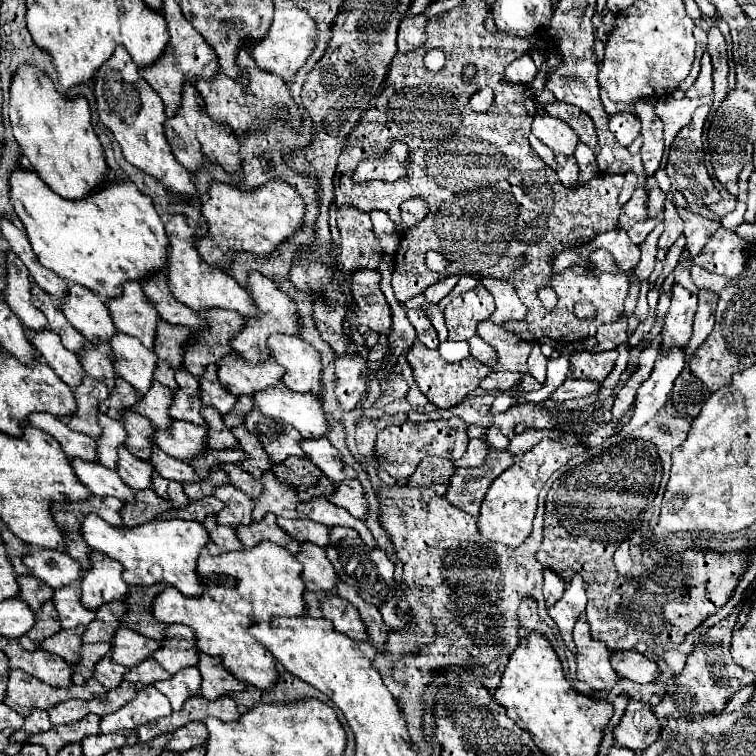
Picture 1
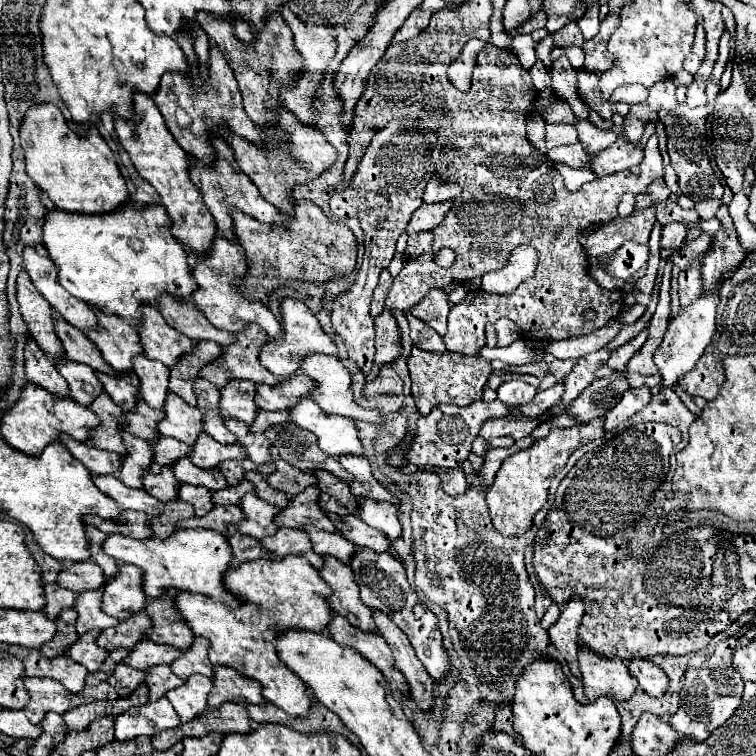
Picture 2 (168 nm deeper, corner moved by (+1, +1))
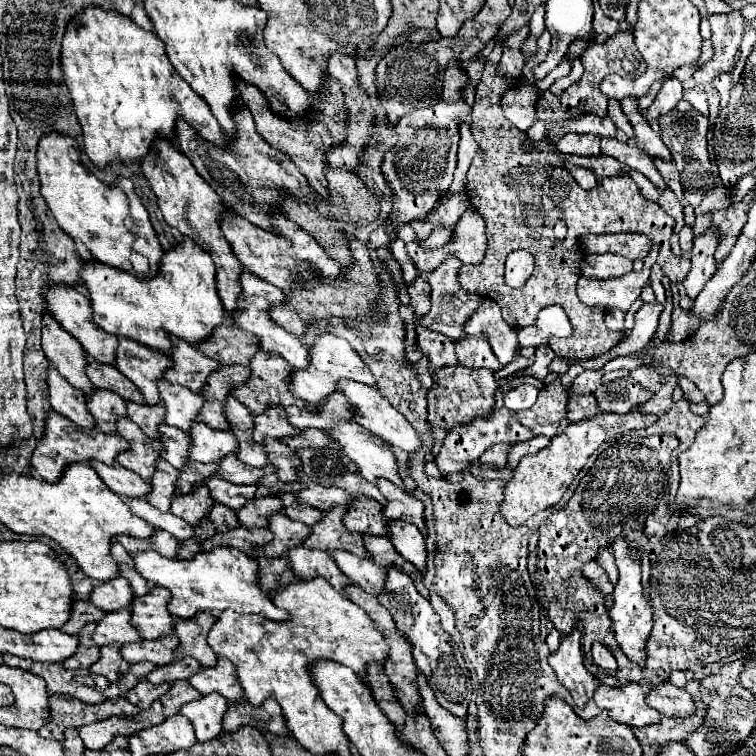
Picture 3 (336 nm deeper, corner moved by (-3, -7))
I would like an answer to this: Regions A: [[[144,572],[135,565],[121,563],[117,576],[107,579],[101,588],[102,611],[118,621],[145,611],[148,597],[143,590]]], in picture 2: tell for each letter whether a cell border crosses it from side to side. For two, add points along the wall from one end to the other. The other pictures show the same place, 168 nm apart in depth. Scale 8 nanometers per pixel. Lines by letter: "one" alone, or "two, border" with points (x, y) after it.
A: one

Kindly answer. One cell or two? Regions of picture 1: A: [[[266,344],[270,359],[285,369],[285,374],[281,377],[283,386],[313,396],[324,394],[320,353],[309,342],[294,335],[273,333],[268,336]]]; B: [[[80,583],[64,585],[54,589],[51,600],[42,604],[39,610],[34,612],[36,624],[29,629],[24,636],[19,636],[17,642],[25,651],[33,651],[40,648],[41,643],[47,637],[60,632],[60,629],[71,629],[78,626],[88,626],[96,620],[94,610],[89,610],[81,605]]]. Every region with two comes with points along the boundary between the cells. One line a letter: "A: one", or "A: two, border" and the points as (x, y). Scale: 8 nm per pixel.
A: one
B: two, border (51, 600), (56, 614), (61, 627)

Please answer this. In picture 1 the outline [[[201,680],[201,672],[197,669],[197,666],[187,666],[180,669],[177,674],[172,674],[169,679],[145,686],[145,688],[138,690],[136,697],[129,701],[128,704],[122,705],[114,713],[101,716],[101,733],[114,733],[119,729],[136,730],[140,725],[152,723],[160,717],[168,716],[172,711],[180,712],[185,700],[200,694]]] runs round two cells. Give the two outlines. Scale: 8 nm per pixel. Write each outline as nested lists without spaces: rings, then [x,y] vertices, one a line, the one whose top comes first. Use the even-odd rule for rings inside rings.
[[[187,666],[172,674],[171,678],[157,681],[152,687],[167,697],[172,711],[180,712],[185,700],[200,694],[201,680],[197,666]]]
[[[148,685],[138,690],[136,697],[128,704],[122,705],[114,713],[101,716],[100,731],[109,734],[119,729],[136,730],[140,725],[152,723],[171,712],[167,697]]]

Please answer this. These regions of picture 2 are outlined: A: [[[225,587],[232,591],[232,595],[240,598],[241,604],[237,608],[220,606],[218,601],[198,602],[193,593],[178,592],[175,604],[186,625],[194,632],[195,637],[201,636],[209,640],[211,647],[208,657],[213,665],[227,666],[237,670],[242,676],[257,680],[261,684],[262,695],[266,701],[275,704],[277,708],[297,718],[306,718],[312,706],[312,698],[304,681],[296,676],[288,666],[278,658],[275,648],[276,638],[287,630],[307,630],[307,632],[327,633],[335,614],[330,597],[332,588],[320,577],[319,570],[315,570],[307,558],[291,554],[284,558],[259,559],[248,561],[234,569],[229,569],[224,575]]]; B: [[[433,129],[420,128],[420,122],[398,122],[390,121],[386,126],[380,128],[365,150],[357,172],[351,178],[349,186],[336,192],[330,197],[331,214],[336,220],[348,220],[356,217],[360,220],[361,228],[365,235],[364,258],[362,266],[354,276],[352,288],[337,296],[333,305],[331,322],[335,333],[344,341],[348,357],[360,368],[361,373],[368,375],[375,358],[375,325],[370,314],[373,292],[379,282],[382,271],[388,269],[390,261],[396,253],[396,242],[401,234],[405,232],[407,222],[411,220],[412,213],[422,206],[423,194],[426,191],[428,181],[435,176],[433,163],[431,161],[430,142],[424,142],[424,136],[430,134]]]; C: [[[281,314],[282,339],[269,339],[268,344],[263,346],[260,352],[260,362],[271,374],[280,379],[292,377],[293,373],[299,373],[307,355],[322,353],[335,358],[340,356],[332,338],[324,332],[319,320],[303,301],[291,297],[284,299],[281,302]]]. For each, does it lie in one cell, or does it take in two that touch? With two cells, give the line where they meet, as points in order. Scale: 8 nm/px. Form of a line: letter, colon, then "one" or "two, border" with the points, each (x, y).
A: one
B: one
C: one

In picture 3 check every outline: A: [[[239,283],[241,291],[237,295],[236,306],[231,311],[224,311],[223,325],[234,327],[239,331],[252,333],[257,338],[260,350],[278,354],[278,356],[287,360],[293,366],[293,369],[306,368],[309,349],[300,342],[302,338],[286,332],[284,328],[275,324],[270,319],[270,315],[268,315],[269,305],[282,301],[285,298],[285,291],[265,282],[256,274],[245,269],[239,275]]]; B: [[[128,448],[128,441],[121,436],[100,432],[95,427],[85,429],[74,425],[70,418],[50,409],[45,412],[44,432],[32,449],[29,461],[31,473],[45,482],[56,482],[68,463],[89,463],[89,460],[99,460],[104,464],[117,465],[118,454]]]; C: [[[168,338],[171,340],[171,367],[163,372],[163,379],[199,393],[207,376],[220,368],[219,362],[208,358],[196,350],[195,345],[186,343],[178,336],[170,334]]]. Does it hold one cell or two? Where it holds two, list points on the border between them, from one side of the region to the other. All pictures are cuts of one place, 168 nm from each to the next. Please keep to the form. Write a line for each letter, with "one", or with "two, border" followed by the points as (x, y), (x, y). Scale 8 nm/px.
A: one
B: one
C: one

